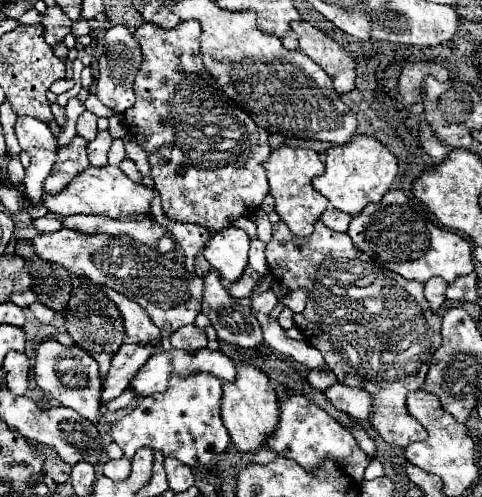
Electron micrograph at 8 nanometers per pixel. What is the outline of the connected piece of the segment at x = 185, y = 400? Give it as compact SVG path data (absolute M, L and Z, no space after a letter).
M211 375L171 379L165 393L155 393L141 399L129 415L113 425L113 441L123 449L125 455L117 461L107 461L103 465L103 475L117 481L127 479L127 475L131 473L131 457L135 455L135 449L143 445L159 449L165 457L173 455L189 467L209 463L215 455L223 453L231 441L221 419L221 399L223 383Z

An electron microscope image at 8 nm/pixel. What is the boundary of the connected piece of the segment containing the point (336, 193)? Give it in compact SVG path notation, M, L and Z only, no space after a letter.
M357 135L347 145L331 147L327 151L325 173L313 179L313 187L321 195L325 195L335 209L355 217L367 207L367 203L379 201L389 191L391 183L395 181L395 175L397 175L395 155L377 139Z

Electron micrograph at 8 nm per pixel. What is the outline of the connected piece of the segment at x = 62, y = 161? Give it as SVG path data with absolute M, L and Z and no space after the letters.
M75 137L69 145L61 147L57 153L57 161L53 165L53 171L43 183L43 189L49 195L61 193L79 173L83 173L89 167L87 159L87 141L83 137Z

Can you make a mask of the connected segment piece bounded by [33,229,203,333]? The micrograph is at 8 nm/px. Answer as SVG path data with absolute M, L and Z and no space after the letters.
M59 229L55 233L41 233L33 239L33 251L45 259L45 261L53 261L63 265L69 273L83 273L87 275L91 281L95 283L103 283L123 295L127 295L129 299L135 299L149 315L151 321L163 331L163 333L173 333L183 325L191 325L195 323L195 317L201 313L201 299L203 299L203 279L201 277L191 277L183 265L165 259L163 253L151 251L149 247L129 239L127 235L117 235L117 237L109 237L109 235L81 235L77 231L71 229Z

